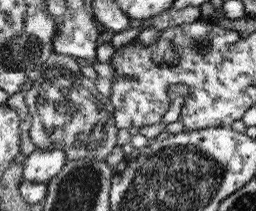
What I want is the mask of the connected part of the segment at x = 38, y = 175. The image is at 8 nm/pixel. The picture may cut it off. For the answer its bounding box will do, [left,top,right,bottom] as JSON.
[23,149,67,183]

